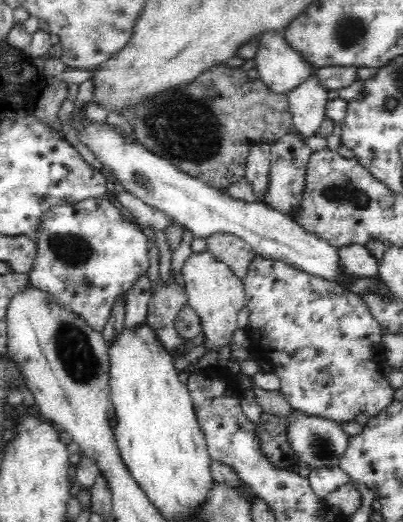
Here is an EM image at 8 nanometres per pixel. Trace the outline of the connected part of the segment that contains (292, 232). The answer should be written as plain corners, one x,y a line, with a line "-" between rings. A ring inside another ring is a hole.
73,121
71,125
79,129
81,143
95,154
101,164
105,163
109,169
113,169
117,179
125,185
126,192
184,226
191,231
193,237
207,239
215,232
231,234
246,241
251,250
264,259
281,261
289,267
326,281
337,281
340,272
338,251
325,240
319,239
319,236
299,226
291,215
257,201
245,203
234,199
225,191
219,191
194,179
163,157
154,155
138,142
134,143
129,137
123,139
110,125
85,123
85,127
79,127
79,121

